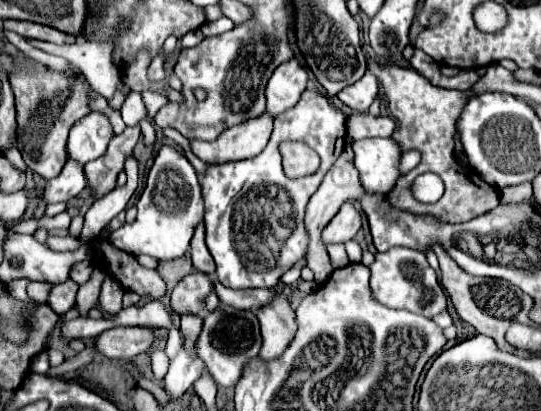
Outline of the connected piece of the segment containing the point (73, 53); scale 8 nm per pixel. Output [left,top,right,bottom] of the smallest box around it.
[32,36,122,100]

